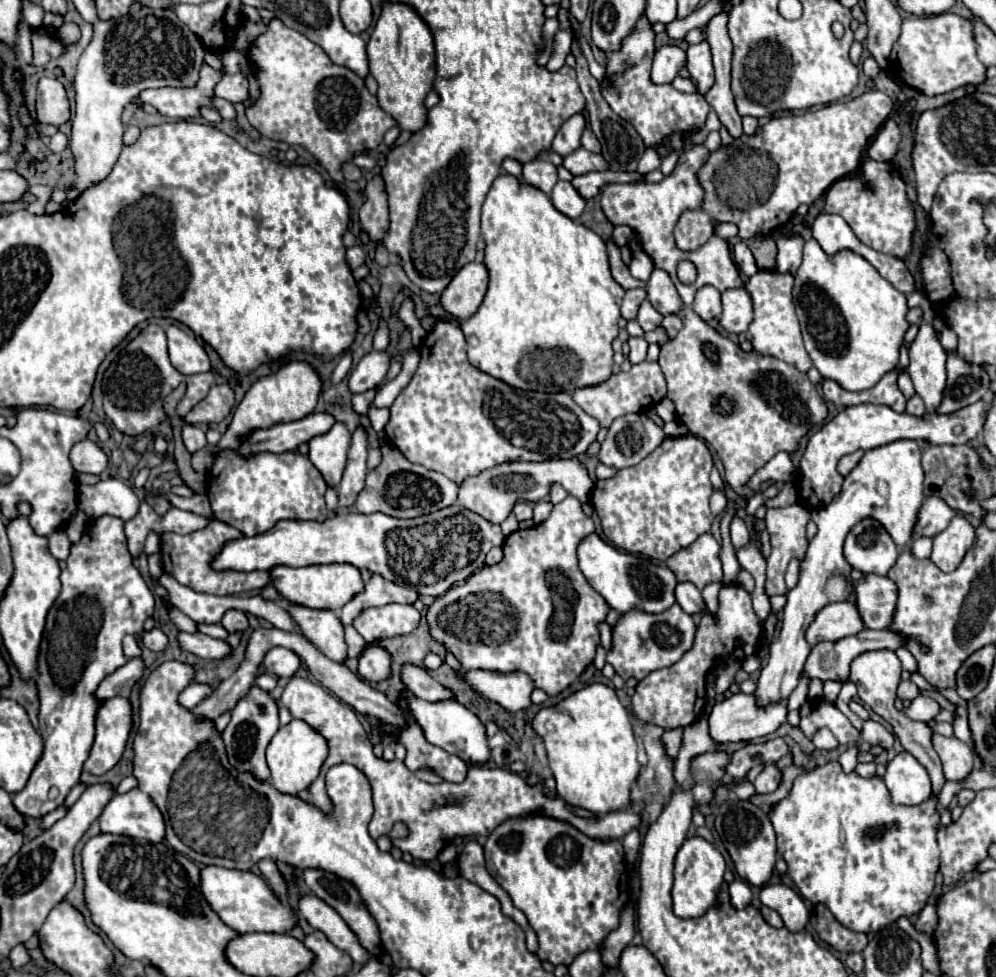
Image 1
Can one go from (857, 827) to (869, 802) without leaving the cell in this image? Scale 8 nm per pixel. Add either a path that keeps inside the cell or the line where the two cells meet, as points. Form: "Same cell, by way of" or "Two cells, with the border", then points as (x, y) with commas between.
Same cell, by way of (862, 816)

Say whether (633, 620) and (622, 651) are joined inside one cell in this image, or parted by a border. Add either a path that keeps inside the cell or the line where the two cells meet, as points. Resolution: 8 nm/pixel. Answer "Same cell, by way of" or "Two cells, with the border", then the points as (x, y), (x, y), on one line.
Same cell, by way of (632, 637)

